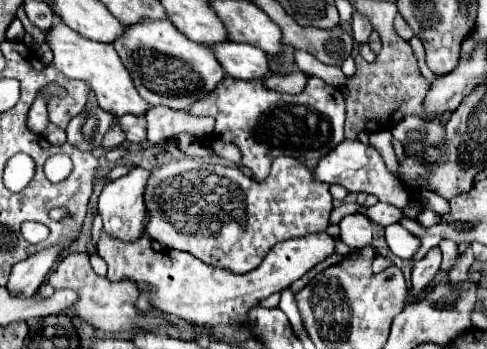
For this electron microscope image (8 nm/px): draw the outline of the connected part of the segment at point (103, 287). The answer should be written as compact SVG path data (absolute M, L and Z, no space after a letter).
M71 253L63 257L57 263L57 269L49 275L49 281L39 289L41 297L51 295L57 289L73 289L79 293L79 301L71 307L77 317L93 325L95 329L105 329L105 331L127 331L127 329L143 329L143 331L153 331L153 333L167 333L169 325L159 317L163 315L161 311L153 309L153 313L139 313L135 309L137 301L137 287L131 281L123 283L111 283L105 277L99 277L89 263L89 255L85 253Z

